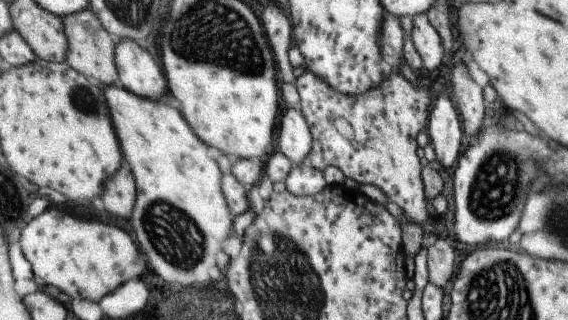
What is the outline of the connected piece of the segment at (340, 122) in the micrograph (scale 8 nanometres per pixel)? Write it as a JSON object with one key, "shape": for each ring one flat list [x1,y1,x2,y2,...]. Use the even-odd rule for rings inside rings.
{"shape":[[308,70,297,77,301,95,300,110,311,129,313,144,308,163,324,171,328,165,339,167,348,184,374,184,381,187,392,202,400,205,413,222,422,225,428,219,428,200,422,181,422,163,418,155,418,133,427,133,430,105,436,99,421,76,418,84,410,83,400,72,387,72,383,86,367,93,349,96]]}

